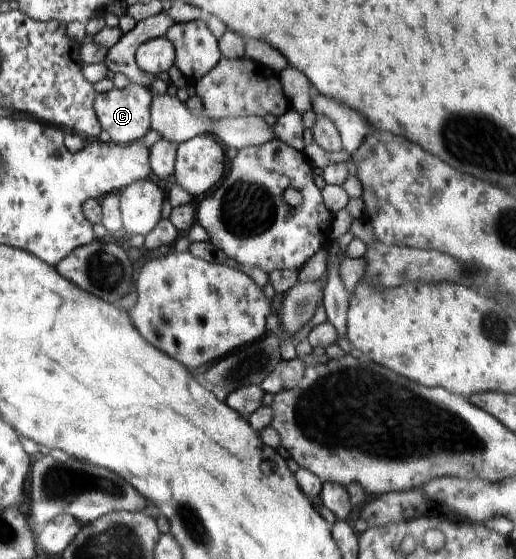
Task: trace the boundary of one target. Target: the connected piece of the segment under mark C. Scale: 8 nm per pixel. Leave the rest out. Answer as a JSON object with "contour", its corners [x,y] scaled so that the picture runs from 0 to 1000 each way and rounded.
{"contour":[[[252,148],[244,157],[217,157],[215,161],[190,166],[182,179],[184,206],[207,234],[223,258],[258,258],[289,238],[291,202],[298,174],[285,163],[283,156]]]}

